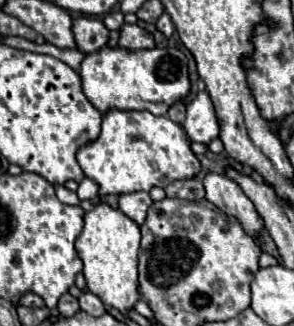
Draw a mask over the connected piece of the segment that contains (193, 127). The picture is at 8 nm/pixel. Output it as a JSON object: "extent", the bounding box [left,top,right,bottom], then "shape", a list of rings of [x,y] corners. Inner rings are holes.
{"extent":[184,91,218,143],"shape":[[[206,91],[198,93],[186,109],[184,131],[192,141],[210,143],[218,137],[218,119],[214,113],[214,105]]]}

